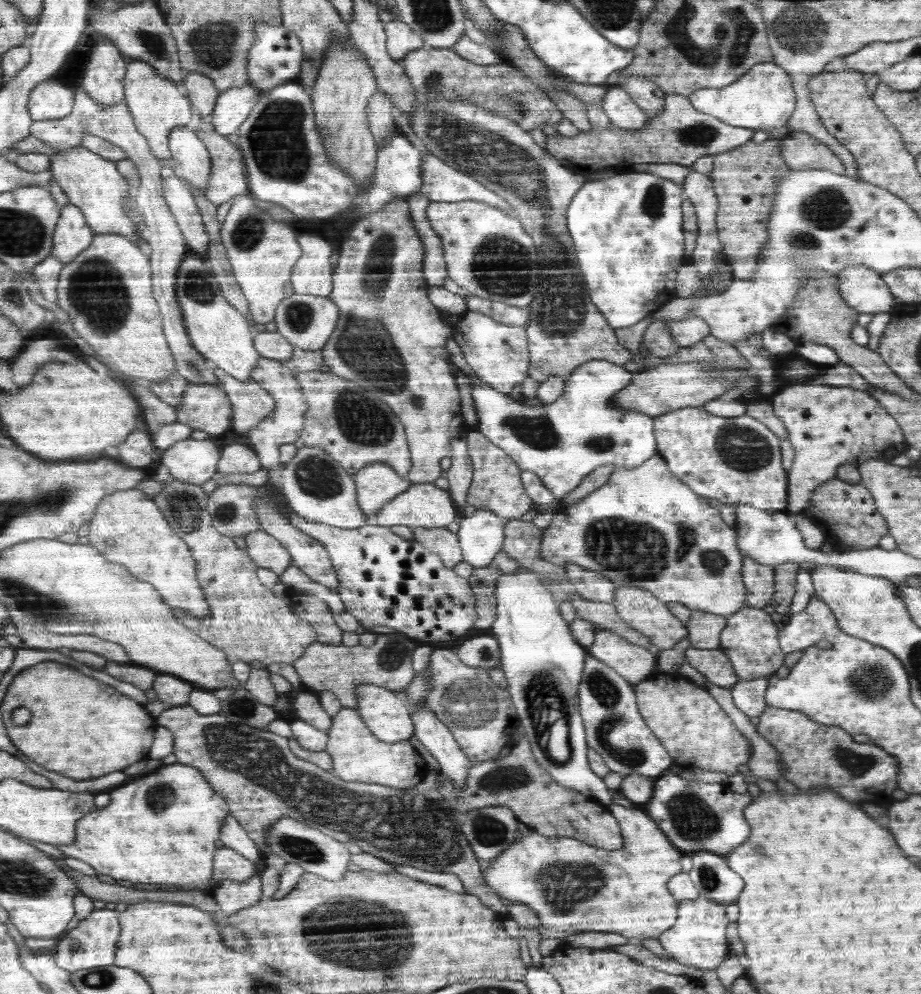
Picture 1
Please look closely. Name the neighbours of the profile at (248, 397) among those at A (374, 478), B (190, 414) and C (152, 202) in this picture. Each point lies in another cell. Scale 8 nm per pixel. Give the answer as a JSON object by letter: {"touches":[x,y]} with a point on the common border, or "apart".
{"A":"apart","B":{"touches":[230,398]},"C":{"touches":[217,375]}}

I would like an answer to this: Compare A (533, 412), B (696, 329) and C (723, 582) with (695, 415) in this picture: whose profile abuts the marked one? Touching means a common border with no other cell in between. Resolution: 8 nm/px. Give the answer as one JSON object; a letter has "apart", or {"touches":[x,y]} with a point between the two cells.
{"A":{"touches":[654,435]},"B":"apart","C":{"touches":[680,478]}}

